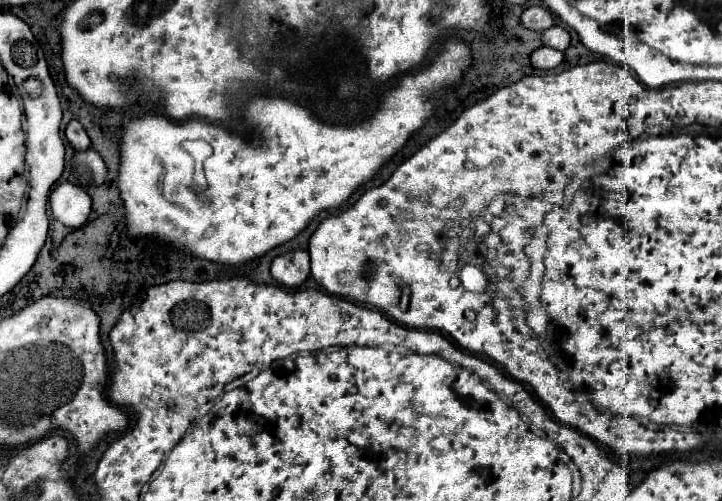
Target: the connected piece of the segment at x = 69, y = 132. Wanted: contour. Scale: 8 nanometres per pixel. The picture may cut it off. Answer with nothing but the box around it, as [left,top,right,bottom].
[65,120,91,150]

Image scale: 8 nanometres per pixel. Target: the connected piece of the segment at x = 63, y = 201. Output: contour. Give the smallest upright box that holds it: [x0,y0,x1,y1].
[49,182,91,228]

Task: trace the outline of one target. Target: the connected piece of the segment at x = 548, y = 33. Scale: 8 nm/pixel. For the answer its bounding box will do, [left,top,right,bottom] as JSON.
[543,26,569,50]

